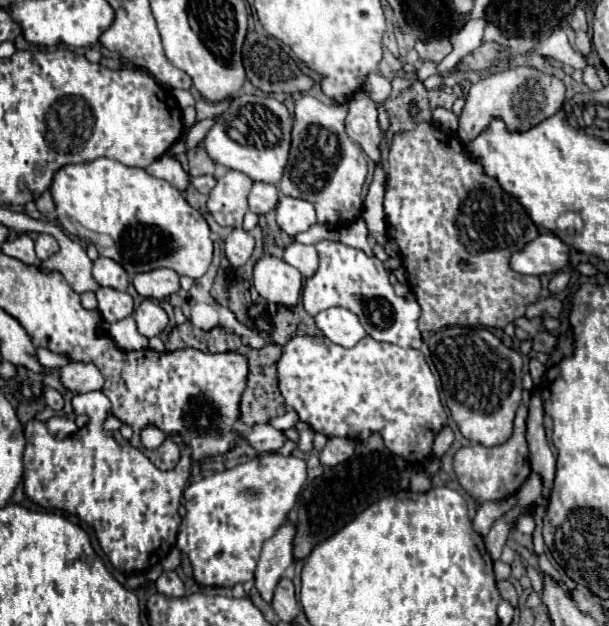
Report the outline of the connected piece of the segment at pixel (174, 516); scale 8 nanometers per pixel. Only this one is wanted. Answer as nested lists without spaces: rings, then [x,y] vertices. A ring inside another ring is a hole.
[[[104,392],[79,394],[71,403],[75,414],[87,414],[90,422],[64,440],[50,436],[40,420],[26,424],[24,492],[42,508],[66,510],[90,524],[114,568],[124,574],[132,574],[136,568],[144,574],[160,562],[160,554],[166,556],[176,544],[182,520],[178,506],[192,470],[191,450],[182,445],[178,433],[171,433],[170,439],[181,446],[181,459],[174,470],[160,470],[138,448],[121,446],[104,432],[102,424],[112,412]]]

